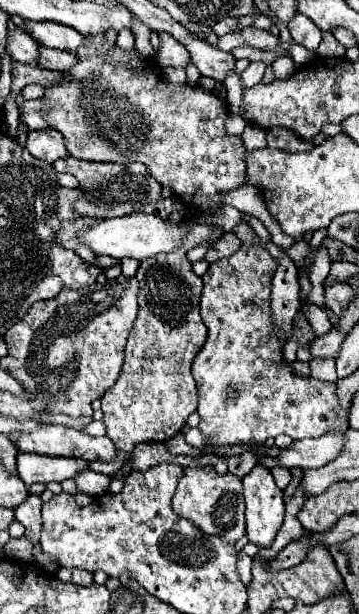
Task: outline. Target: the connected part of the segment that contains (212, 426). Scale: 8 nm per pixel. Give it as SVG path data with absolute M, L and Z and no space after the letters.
M253 243L253 245L243 245L231 257L213 261L209 265L207 273L201 277L203 279L203 293L201 293L201 303L199 305L201 305L201 317L203 317L203 323L207 325L207 329L209 329L209 335L207 335L205 345L201 347L201 351L197 353L197 357L193 361L193 379L197 381L197 393L199 393L199 409L197 409L199 415L201 415L199 429L207 437L207 445L209 447L237 445L239 441L241 443L265 443L269 437L277 437L277 435L289 435L295 441L303 439L303 437L321 437L333 427L333 421L335 421L335 417L339 413L339 401L337 401L337 395L335 395L335 383L323 383L323 381L317 381L317 379L311 379L311 377L297 377L291 371L291 363L287 363L285 357L283 357L283 351L281 351L283 343L279 341L277 327L271 323L271 309L269 309L269 303L271 303L269 301L271 279L275 275L275 269L277 269L277 261L269 255L269 251L263 249L261 245Z

